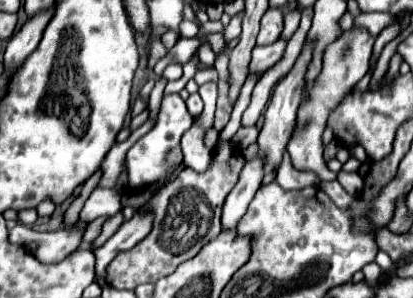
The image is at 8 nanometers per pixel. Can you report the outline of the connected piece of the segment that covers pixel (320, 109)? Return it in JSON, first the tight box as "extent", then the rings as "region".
{"extent":[287,27,375,181],"region":[[[351,27],[345,31],[335,43],[331,43],[323,55],[323,71],[313,89],[309,91],[309,101],[299,107],[297,113],[297,127],[293,131],[293,137],[287,145],[287,151],[291,155],[291,163],[297,171],[311,171],[323,181],[323,143],[321,133],[325,131],[327,117],[333,107],[339,105],[343,95],[351,91],[351,87],[357,85],[357,81],[363,79],[363,75],[369,69],[369,59],[373,53],[375,37],[369,35],[365,29]]]}

